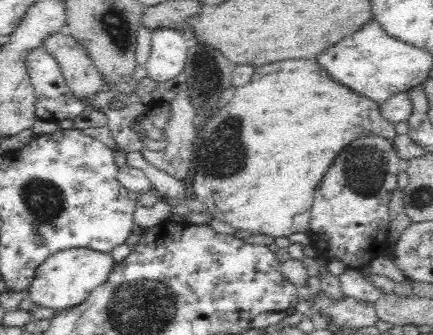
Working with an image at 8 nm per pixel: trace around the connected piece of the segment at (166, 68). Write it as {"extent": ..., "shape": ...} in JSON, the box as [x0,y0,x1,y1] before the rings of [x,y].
{"extent":[144,30,188,84],"shape":[[[152,30],[150,56],[144,65],[147,75],[158,84],[164,84],[178,76],[187,61],[188,43],[180,30]]]}

